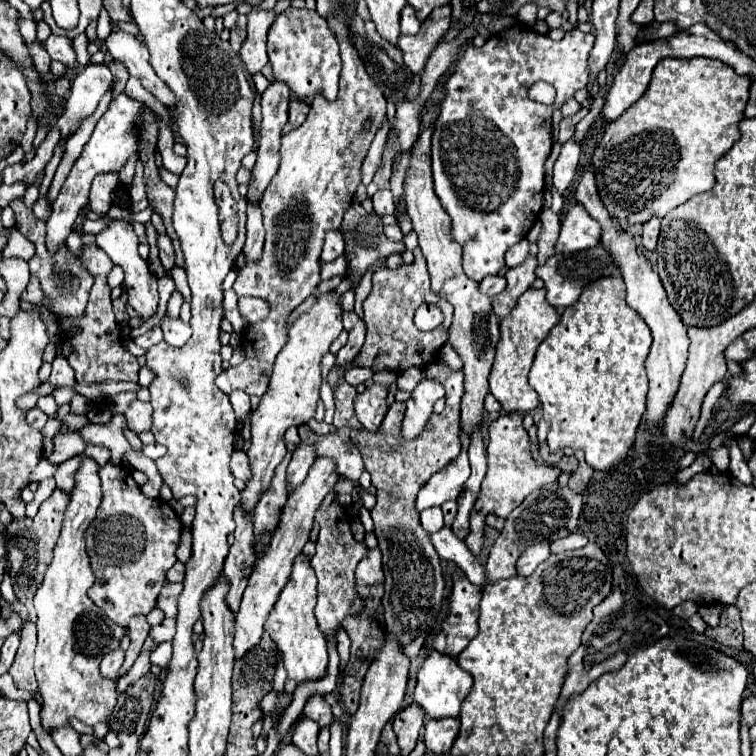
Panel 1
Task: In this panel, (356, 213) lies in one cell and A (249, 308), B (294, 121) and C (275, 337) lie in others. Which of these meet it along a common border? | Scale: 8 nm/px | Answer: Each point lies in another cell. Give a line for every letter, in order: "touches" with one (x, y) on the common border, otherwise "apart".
A: apart
B: apart
C: touches (343, 214)

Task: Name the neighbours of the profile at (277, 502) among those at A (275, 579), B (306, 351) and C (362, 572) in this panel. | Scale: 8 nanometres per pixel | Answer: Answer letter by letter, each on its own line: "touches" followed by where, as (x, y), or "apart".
A: touches (281, 512)
B: touches (271, 481)
C: apart

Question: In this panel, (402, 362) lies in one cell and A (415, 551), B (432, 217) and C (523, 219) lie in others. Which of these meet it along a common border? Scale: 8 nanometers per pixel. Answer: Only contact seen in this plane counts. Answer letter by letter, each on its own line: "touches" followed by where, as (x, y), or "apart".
A: touches (431, 364)
B: touches (435, 292)
C: apart

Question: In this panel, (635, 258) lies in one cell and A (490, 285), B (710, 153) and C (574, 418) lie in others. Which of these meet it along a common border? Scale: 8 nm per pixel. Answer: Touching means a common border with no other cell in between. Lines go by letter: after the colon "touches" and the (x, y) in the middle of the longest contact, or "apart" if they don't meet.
A: apart
B: touches (600, 195)
C: touches (651, 338)

